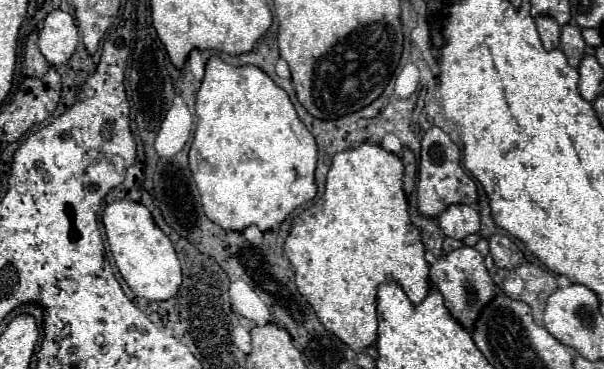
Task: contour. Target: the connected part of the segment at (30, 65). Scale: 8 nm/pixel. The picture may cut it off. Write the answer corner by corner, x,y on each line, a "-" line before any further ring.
31,32
25,44
25,72
27,76
41,78
49,70
49,62
43,58
37,46
37,32

